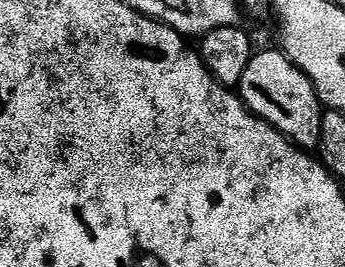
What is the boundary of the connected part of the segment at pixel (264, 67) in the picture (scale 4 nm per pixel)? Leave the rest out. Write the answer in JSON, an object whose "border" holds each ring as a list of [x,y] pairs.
{"border":[[[256,51],[249,66],[245,66],[245,78],[241,78],[237,91],[242,96],[247,111],[269,122],[298,148],[318,149],[325,108],[319,103],[319,95],[315,93],[311,79],[288,58],[286,52]]]}

